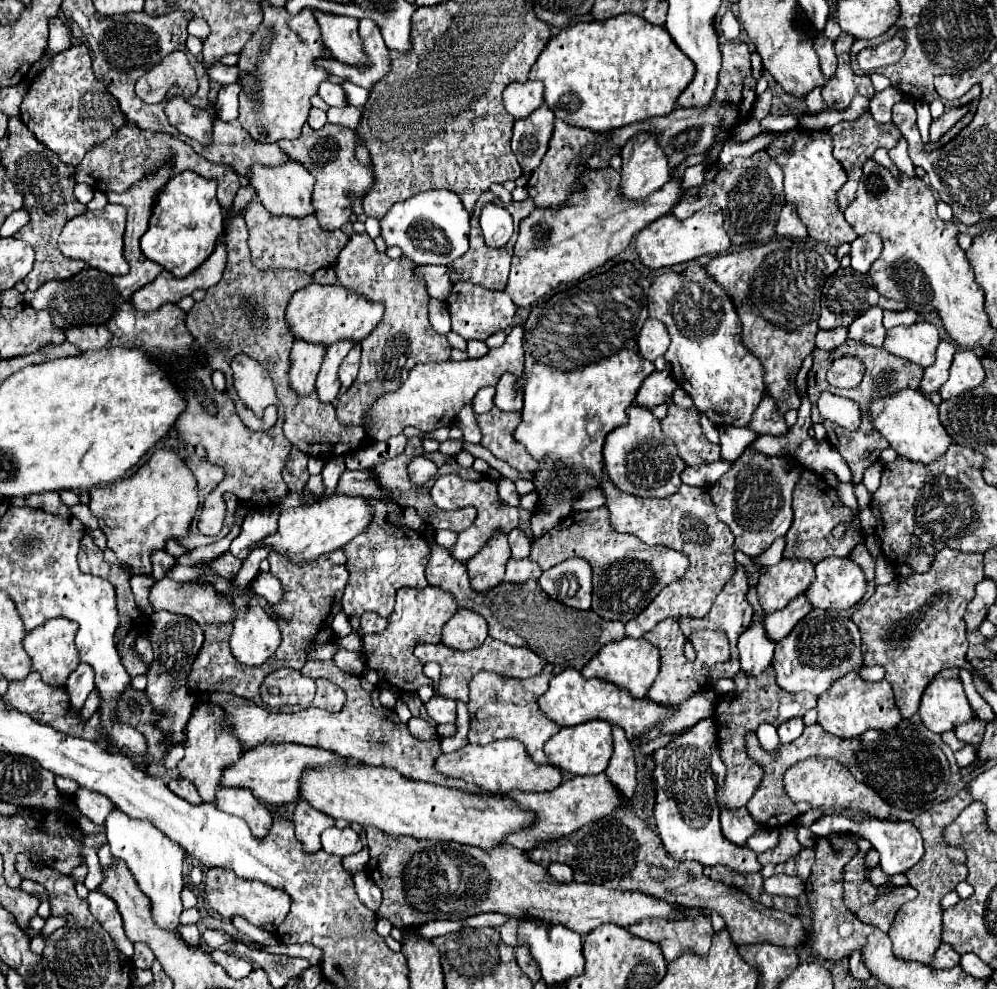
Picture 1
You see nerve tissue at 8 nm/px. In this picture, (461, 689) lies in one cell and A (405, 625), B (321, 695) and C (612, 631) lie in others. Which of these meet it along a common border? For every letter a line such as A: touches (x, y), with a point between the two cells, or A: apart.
A: touches (417, 644)
B: apart
C: touches (517, 646)

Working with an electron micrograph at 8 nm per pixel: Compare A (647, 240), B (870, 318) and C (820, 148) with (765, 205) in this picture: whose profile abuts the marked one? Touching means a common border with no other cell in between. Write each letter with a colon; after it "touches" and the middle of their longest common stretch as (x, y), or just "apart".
A: touches (705, 206)
B: apart
C: touches (773, 159)

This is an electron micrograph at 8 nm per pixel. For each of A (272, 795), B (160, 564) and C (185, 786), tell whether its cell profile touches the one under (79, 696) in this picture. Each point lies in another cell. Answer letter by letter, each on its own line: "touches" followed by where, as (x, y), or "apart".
A: apart
B: apart
C: apart

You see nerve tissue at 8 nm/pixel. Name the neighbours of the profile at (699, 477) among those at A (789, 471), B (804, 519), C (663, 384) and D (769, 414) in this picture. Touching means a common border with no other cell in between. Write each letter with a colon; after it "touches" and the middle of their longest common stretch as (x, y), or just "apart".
A: touches (722, 475)
B: apart
C: apart
D: apart

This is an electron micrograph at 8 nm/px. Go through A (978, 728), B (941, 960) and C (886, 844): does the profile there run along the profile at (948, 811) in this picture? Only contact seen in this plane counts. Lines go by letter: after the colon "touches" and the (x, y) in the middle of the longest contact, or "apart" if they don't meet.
A: apart
B: touches (934, 953)
C: touches (923, 846)

